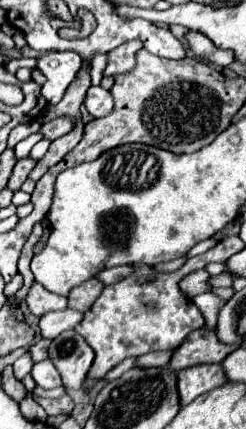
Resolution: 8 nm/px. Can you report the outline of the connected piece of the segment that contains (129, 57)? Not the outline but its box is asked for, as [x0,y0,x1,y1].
[103,40,143,76]

